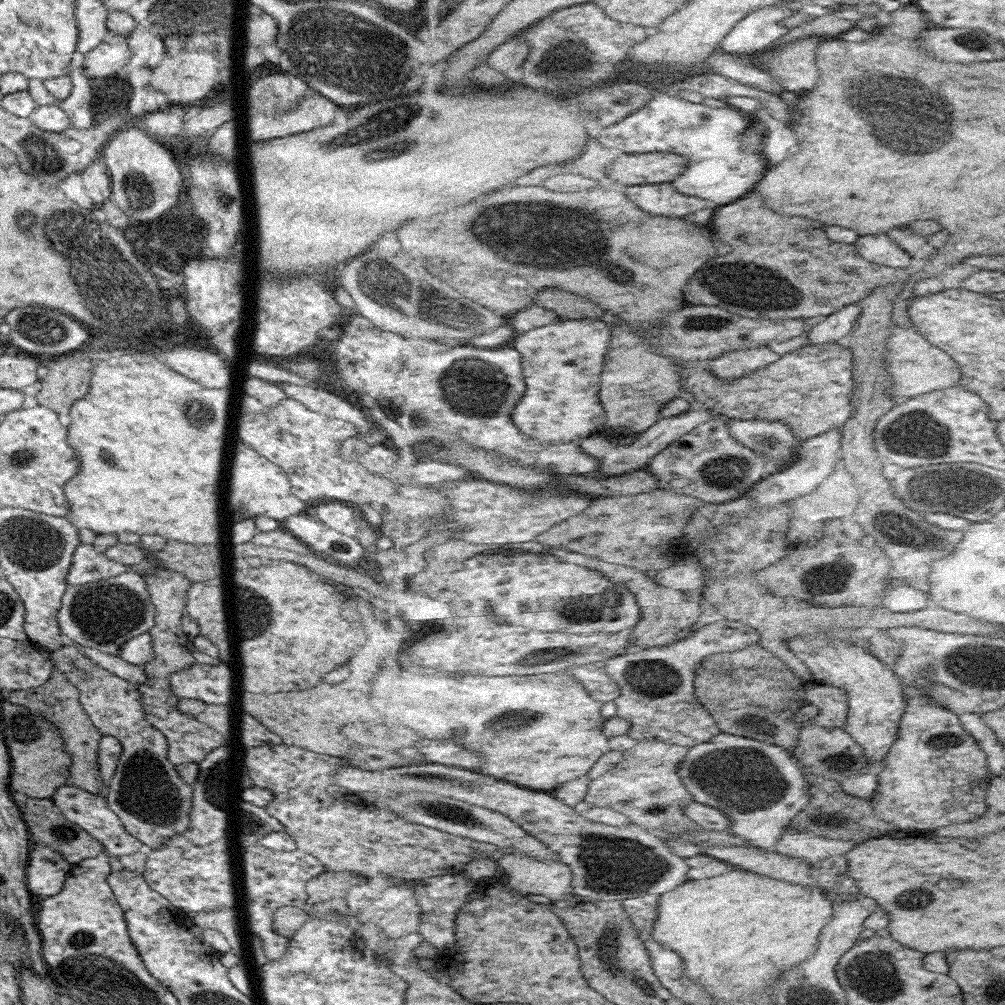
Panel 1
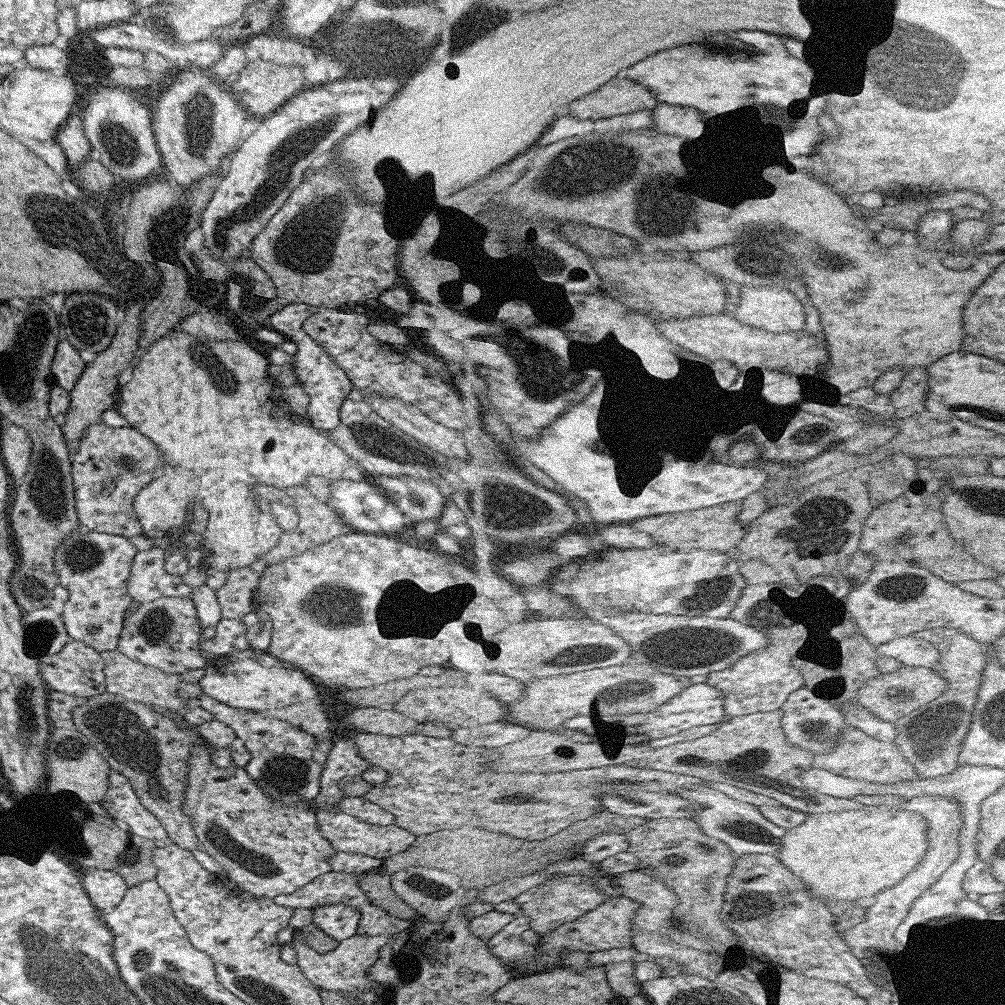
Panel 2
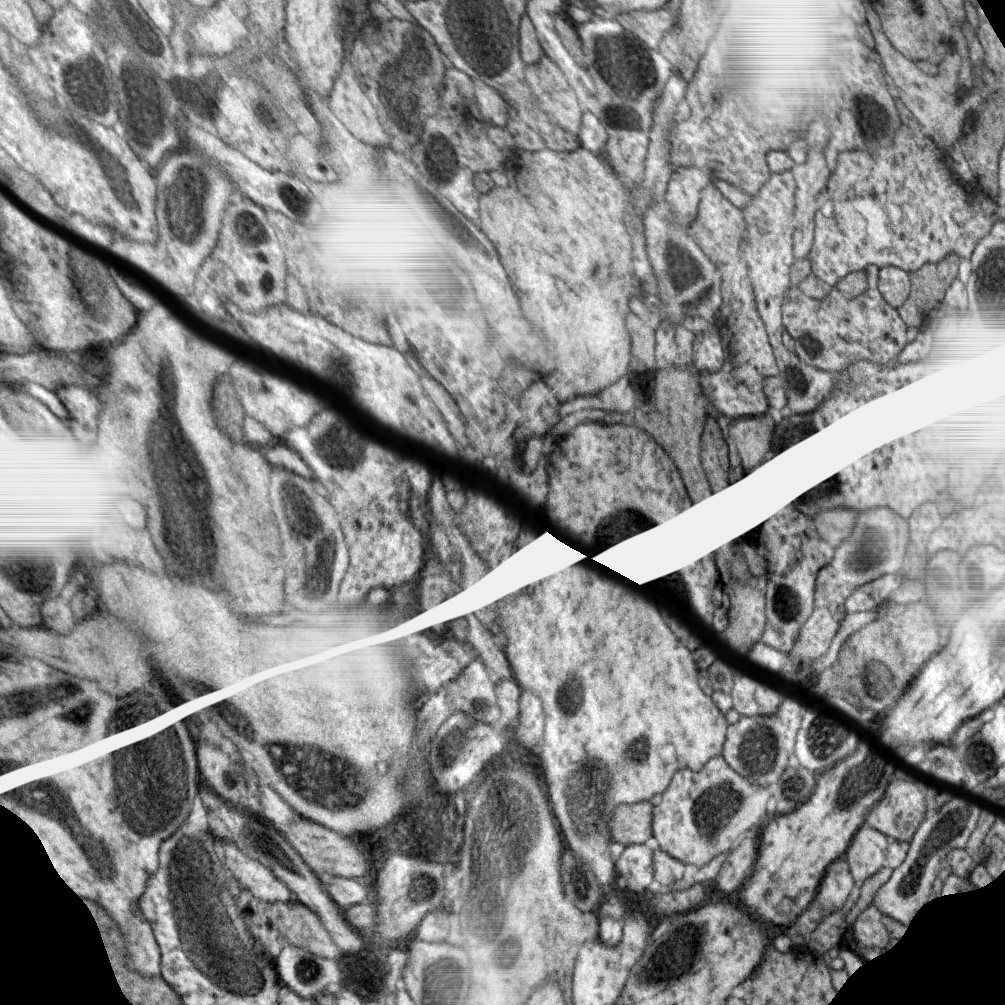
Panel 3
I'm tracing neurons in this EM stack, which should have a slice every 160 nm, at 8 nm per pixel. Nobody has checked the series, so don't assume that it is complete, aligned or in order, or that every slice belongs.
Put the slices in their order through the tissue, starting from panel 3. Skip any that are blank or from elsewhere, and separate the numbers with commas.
3, 1, 2

